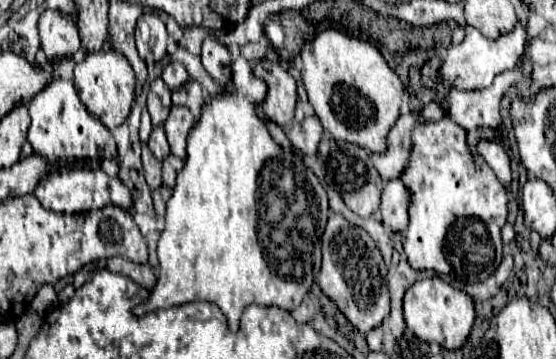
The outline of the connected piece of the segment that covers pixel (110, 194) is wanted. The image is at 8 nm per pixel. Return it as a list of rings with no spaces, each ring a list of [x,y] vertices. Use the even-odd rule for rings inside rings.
[[[80,168],[80,176],[72,172],[62,172],[62,174],[50,174],[50,178],[42,178],[38,182],[34,196],[40,200],[40,204],[46,210],[58,212],[58,214],[76,214],[76,212],[88,212],[96,208],[104,208],[108,204],[116,204],[122,208],[132,206],[132,198],[128,188],[120,182],[118,176],[108,176],[102,168],[90,170],[90,168]],[[80,204],[80,208],[78,208]]]

